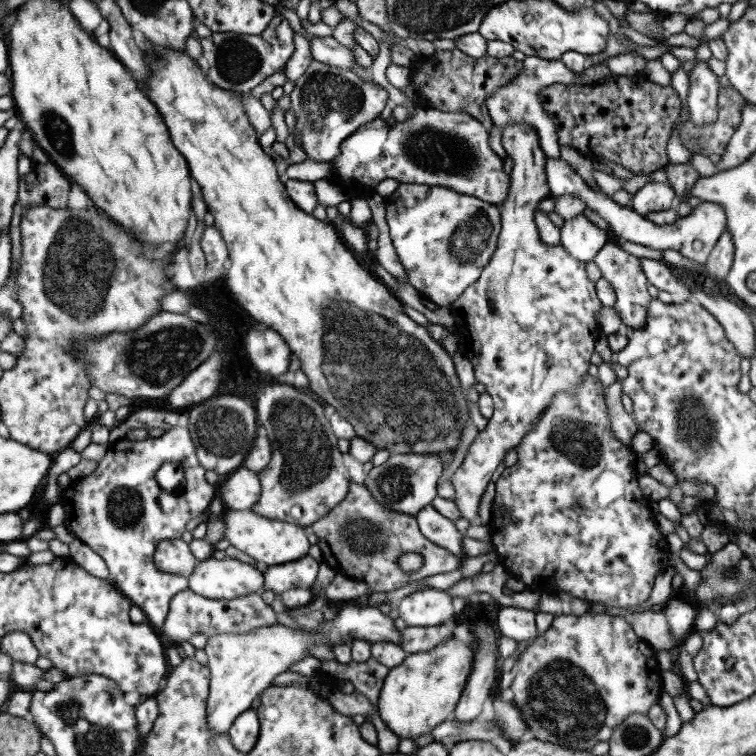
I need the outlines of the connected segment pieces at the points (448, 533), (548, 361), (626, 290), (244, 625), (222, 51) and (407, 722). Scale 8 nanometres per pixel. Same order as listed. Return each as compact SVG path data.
M430 505L421 508L414 515L414 520L417 523L419 532L427 540L451 552L460 563L465 555L463 547L461 547L463 535L457 532L454 522L438 514Z
M509 123L500 132L501 148L511 159L512 167L508 173L507 196L498 206L500 231L496 247L479 278L447 306L457 315L460 351L473 367L475 383L485 387L485 393L493 402L493 413L485 429L478 432L475 442L469 444L463 460L449 478L455 490L455 507L470 524L477 519L479 502L493 470L503 461L505 453L514 450L523 436L530 432L555 394L576 389L576 384L590 364L595 341L601 336L597 321L601 302L595 294L594 282L585 274L585 263L569 256L560 244L545 245L539 239L533 213L540 201L550 197L550 192L543 171L545 155L537 140L536 132L527 123Z
M609 241L593 256L595 266L599 268L603 280L607 280L615 292L613 309L617 311L623 327L640 327L645 322L646 310L651 297L647 293L647 279L641 270L639 259L621 249L614 241Z
M187 588L171 597L167 614L163 619L163 632L159 633L165 634L167 638L171 638L171 640L177 643L180 641L189 640L189 637L195 633L205 633L205 635L208 637L219 633L243 634L253 631L253 629L257 627L270 625L271 623L277 623L275 614L273 610L271 610L271 606L262 601L259 593L249 593L227 600L211 600L210 598L205 598L204 596L199 596L199 594L191 592L191 590Z
M274 14L267 27L260 33L251 36L249 34L235 34L233 32L212 33L208 38L200 39L201 52L207 61L206 78L215 86L227 90L236 95L247 94L265 78L276 73L283 64L289 60L294 50L293 30L289 27L287 20L281 15Z
M449 637L426 652L407 655L399 665L389 669L377 696L376 710L382 722L391 732L394 732L397 738L413 740L421 734L429 734L431 728L439 724L439 721L451 718L456 702L465 686L466 678L471 672L471 664L474 660L472 648L473 639L462 642L455 637Z

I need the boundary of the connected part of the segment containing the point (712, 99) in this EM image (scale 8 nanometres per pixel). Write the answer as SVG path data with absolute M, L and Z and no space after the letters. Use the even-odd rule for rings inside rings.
M695 60L687 76L687 117L697 128L705 128L713 124L718 115L716 98L720 84L719 77L715 76L705 60Z

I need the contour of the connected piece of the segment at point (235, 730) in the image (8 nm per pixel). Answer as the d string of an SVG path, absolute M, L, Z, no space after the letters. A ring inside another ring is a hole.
M249 708L235 717L228 728L227 737L237 751L247 754L257 740L258 728L257 713Z

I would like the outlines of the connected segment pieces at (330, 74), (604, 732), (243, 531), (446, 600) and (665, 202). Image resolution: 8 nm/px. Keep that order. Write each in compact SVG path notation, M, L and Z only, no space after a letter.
M311 61L307 70L294 80L294 86L288 94L290 98L290 109L295 115L293 128L293 140L299 139L299 148L315 162L331 162L335 155L340 153L340 142L346 136L353 133L359 124L369 122L380 115L386 105L386 92L381 85L373 81L363 81L353 71L343 68L333 68L317 61Z
M591 612L583 613L581 616L575 615L556 615L552 618L551 624L547 630L538 633L530 643L527 643L526 649L519 654L516 659L519 662L517 673L512 678L509 688L513 693L511 701L517 705L521 711L521 719L525 721L529 736L547 740L549 743L555 743L573 750L590 751L594 744L601 741L608 741L611 733L615 730L615 725L621 723L627 715L631 713L646 713L647 709L653 703L659 702L662 688L662 671L655 660L654 652L651 646L642 638L639 638L629 626L629 623L623 617L612 616L609 613L595 614Z
M223 509L219 520L225 524L224 537L229 540L233 548L250 556L254 561L263 562L266 566L291 563L307 554L309 542L306 538L305 528L279 519L254 514L250 509L229 510Z
M421 588L396 603L399 618L408 627L430 627L454 618L452 599L447 591Z
M649 181L631 195L629 207L642 217L672 208L675 203L675 191L667 183Z

